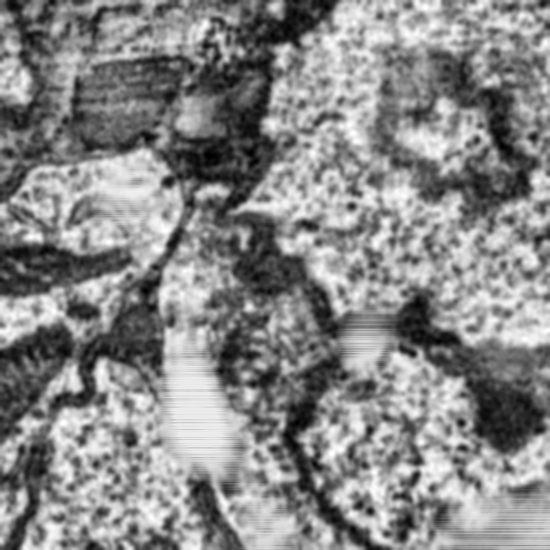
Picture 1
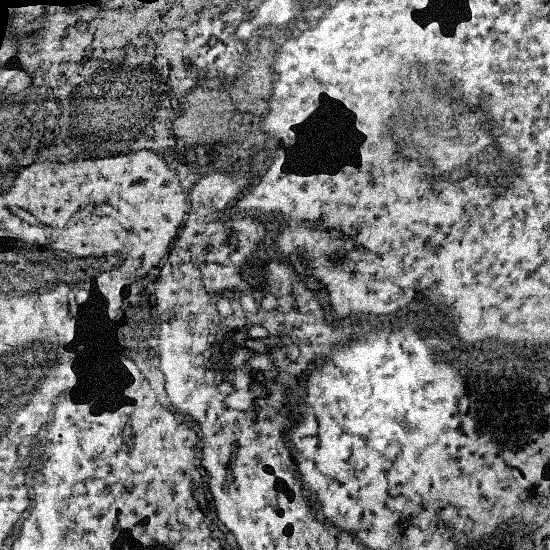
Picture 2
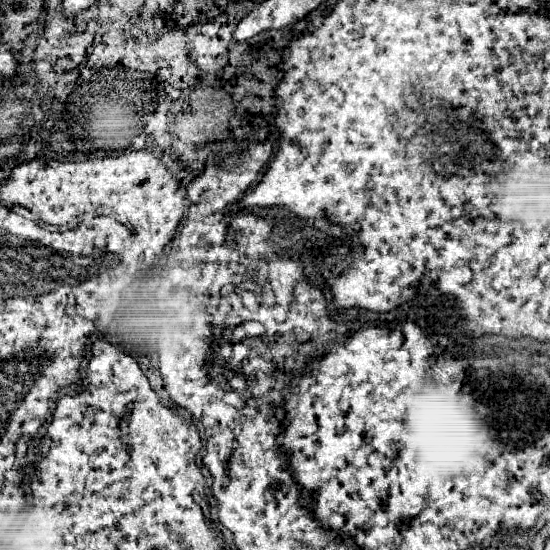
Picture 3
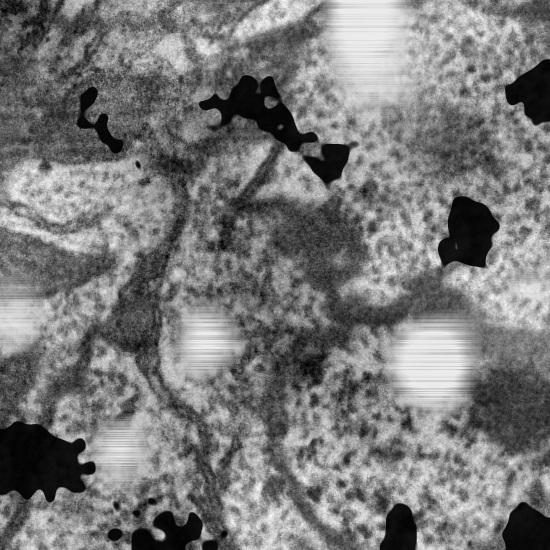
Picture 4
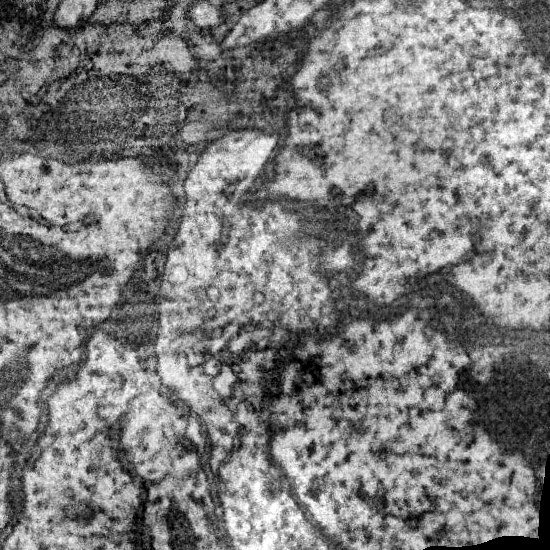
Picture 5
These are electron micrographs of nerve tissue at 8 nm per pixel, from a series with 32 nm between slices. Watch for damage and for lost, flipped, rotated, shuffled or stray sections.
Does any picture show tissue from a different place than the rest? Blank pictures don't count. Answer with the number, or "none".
none

